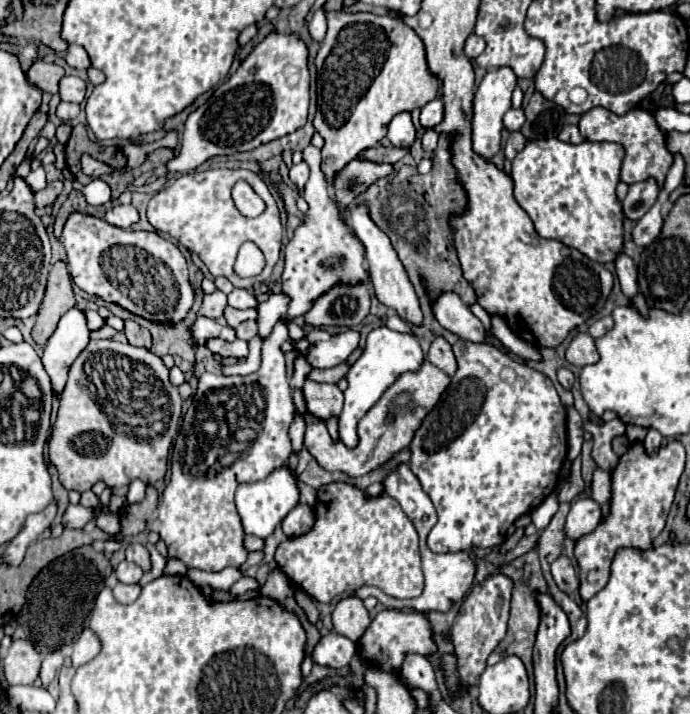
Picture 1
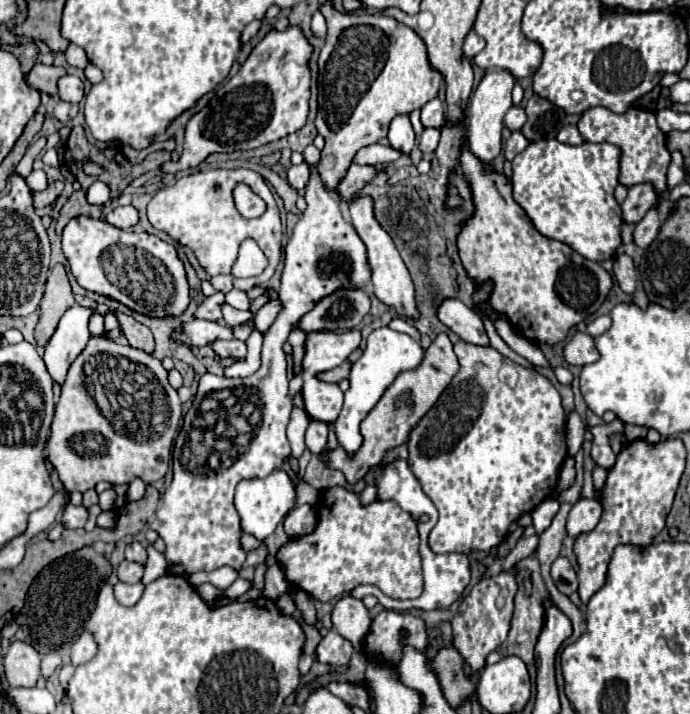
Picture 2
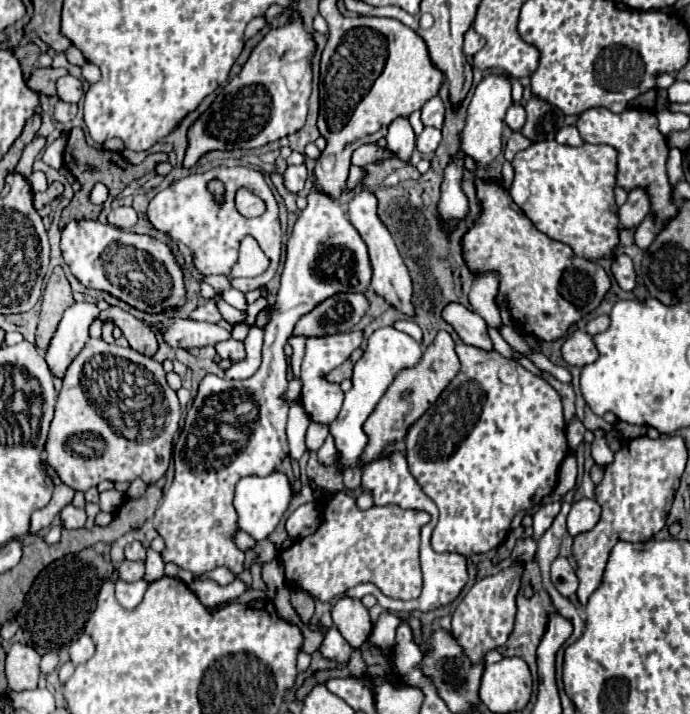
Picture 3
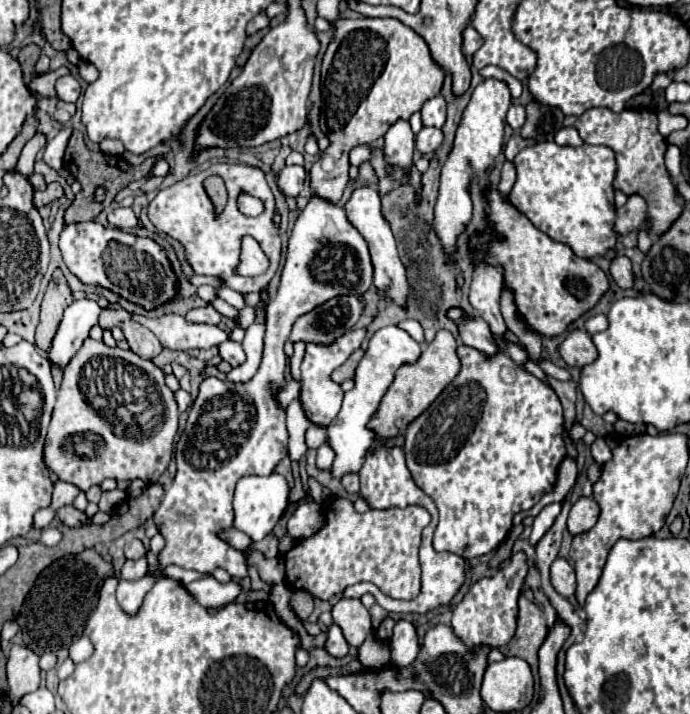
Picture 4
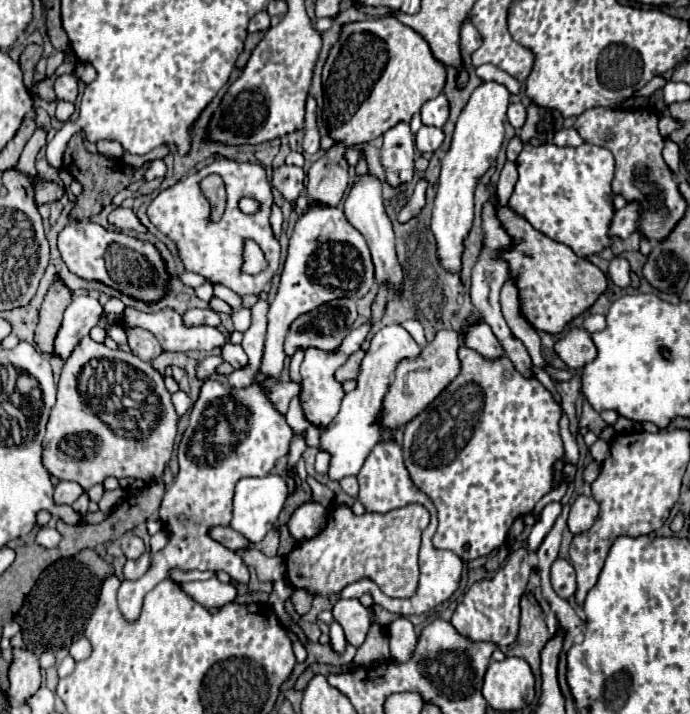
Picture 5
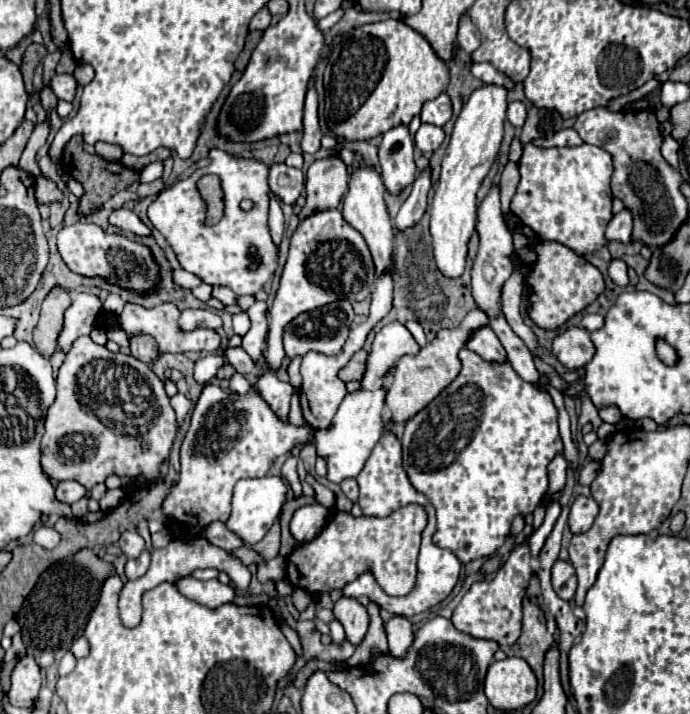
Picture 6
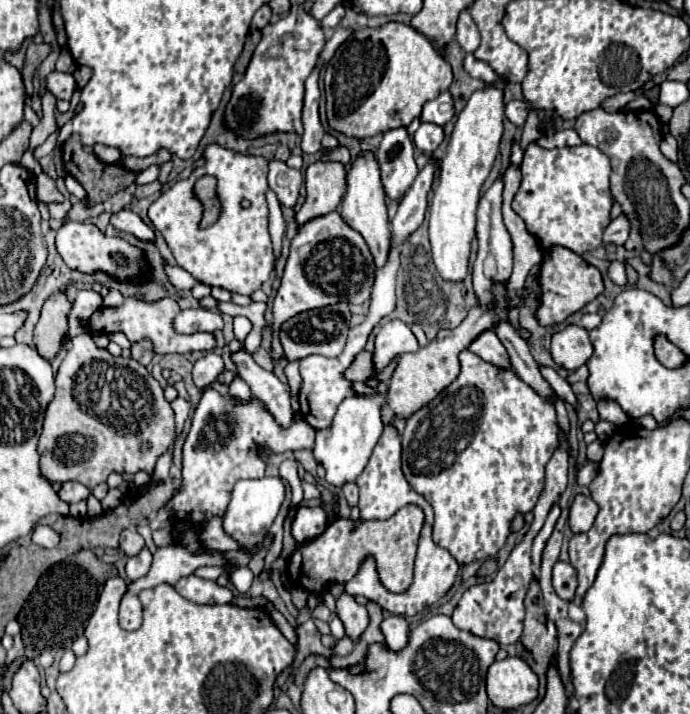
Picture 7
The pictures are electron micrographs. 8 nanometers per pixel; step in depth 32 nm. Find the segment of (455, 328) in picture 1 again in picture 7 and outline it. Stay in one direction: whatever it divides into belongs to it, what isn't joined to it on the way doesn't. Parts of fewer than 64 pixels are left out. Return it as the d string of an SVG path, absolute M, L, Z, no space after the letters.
M488 330L488 332L480 332L480 336L476 340L472 340L472 344L468 346L470 352L478 354L482 360L494 364L494 366L510 366L510 360L508 360L508 352L506 348L502 346L502 342L498 340L498 336Z

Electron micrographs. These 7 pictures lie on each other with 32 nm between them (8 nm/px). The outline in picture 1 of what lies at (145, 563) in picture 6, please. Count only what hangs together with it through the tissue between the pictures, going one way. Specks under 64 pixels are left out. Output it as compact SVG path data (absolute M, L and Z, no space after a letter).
M122 560L122 562L118 564L118 568L116 568L116 576L118 576L118 580L124 582L124 584L138 584L140 578L142 578L142 574L144 574L144 572L142 572L136 564L132 564L132 562L128 562L128 560Z

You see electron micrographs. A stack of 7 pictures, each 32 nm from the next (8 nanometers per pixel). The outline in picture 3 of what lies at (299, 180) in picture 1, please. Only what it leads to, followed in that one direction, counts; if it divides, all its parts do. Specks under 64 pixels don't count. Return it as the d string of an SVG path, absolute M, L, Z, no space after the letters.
M300 164L300 166L288 166L286 172L284 172L284 184L290 192L298 194L304 184L308 180L308 170L306 170L306 164Z

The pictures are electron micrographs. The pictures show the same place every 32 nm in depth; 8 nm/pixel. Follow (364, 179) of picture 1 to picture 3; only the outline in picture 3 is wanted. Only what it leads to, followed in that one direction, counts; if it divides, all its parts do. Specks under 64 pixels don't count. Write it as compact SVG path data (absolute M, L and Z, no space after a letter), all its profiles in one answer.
M350 166L350 174L348 174L348 180L346 180L346 186L344 186L344 192L352 192L356 186L362 186L362 178L366 176L364 168L360 166Z

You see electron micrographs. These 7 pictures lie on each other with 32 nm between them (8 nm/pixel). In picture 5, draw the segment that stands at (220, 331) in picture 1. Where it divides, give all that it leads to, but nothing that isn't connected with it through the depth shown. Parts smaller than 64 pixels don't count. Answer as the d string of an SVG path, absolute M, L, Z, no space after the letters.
M132 308L124 310L124 322L128 326L140 326L150 330L164 350L188 352L188 350L212 350L226 342L226 334L218 328L192 326L188 328L180 314L174 310L162 310L158 314L146 314Z

